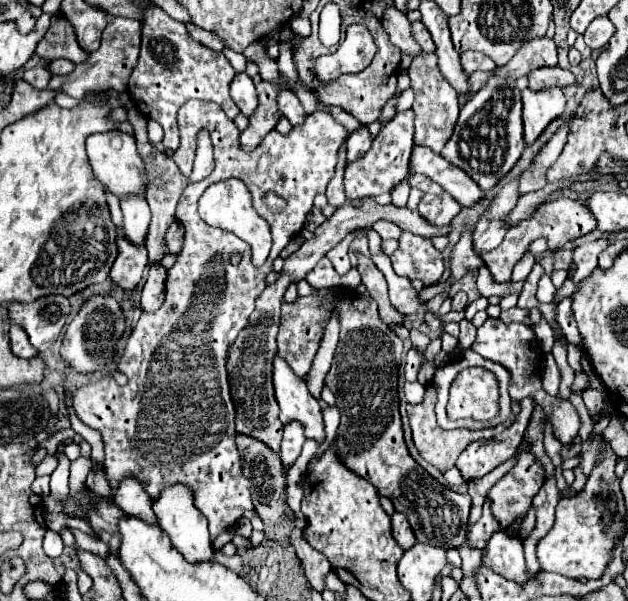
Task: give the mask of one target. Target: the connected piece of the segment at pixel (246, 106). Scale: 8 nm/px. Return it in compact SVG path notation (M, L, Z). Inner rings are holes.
M246 72L236 74L234 84L230 86L230 94L232 94L236 106L240 108L240 114L250 118L258 106L258 94L256 94L252 78Z

